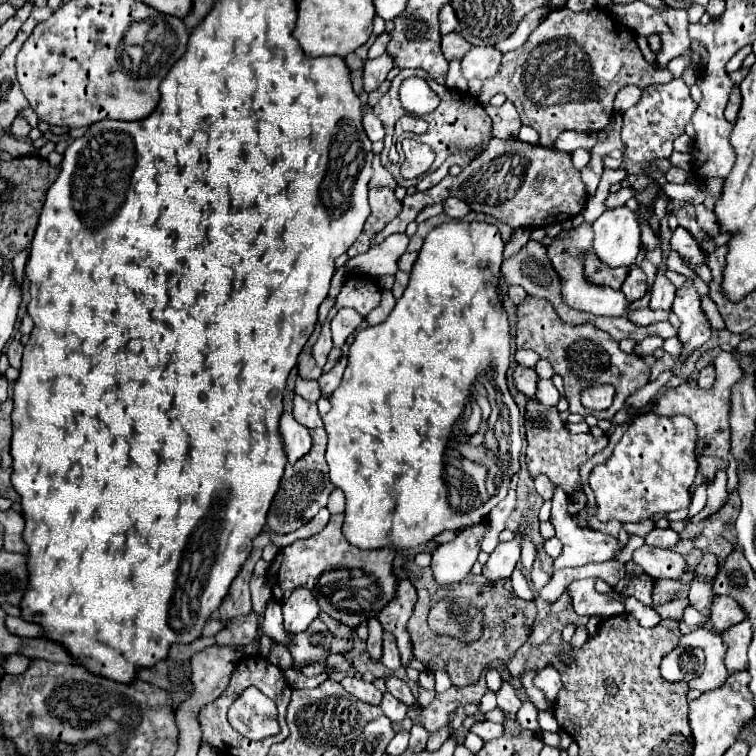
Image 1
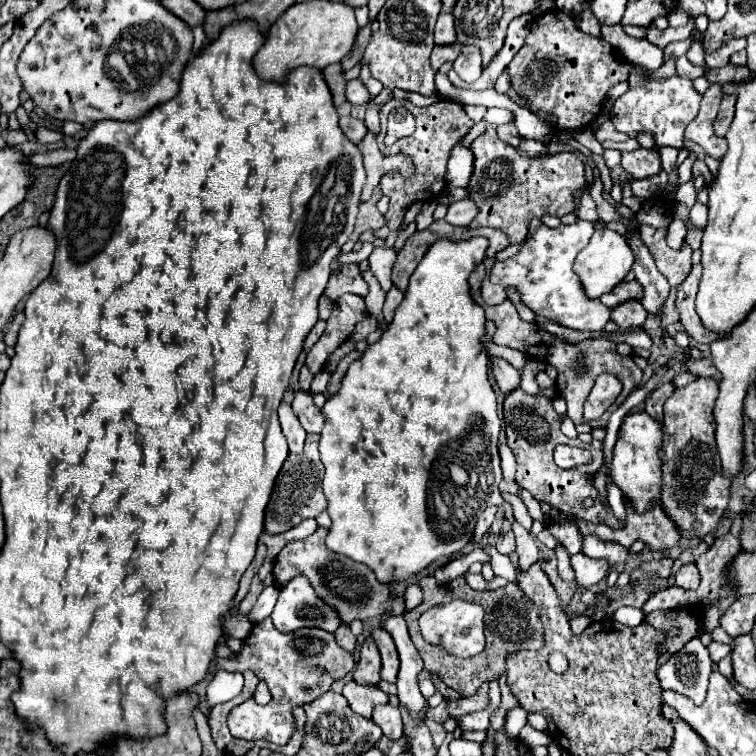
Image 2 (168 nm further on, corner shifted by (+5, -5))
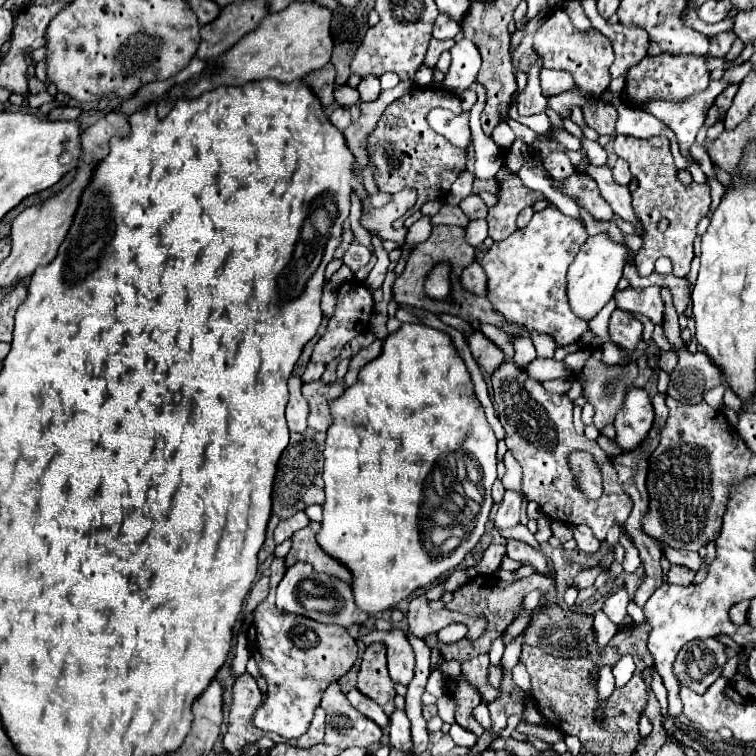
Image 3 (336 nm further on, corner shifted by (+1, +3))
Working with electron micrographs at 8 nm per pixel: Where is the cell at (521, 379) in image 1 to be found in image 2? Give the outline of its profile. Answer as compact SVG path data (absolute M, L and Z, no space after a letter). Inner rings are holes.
M489 356L489 362L491 362L493 376L497 380L497 386L503 394L507 394L519 386L519 370L517 368L513 368L507 360L497 358L497 356Z

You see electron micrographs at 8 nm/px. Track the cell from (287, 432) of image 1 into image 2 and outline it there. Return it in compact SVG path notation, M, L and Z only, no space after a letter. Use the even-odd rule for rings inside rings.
M281 402L281 406L279 406L279 422L281 422L283 434L285 434L287 442L289 442L289 452L295 452L295 454L303 452L303 442L305 442L307 434L303 430L303 426L299 424L297 416L293 414L291 404Z

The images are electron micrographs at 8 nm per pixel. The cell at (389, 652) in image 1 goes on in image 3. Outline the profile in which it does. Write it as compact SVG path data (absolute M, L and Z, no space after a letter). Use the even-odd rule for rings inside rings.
M391 628L387 632L383 630L373 630L367 636L363 636L363 642L383 642L387 644L387 666L393 682L399 684L409 684L413 676L413 666L415 666L415 656L411 650L411 644L407 642L407 636L399 628Z

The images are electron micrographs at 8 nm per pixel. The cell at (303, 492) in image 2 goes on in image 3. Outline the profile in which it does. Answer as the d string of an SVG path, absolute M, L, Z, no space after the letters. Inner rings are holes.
M307 428L303 434L291 434L291 442L279 460L279 468L277 468L277 476L275 476L275 484L273 484L273 514L277 514L279 520L287 520L295 512L305 510L307 506L325 502L325 494L323 494L323 448L325 448L325 434L321 434L321 432Z

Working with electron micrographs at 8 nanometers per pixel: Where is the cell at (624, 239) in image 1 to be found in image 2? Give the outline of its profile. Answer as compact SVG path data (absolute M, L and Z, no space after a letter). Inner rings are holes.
M609 228L603 230L595 230L595 234L591 236L591 242L577 254L577 260L573 264L575 274L579 276L579 280L583 282L583 290L589 298L601 298L603 294L611 292L611 288L615 288L625 274L631 270L633 266L633 252L627 246L625 238Z

